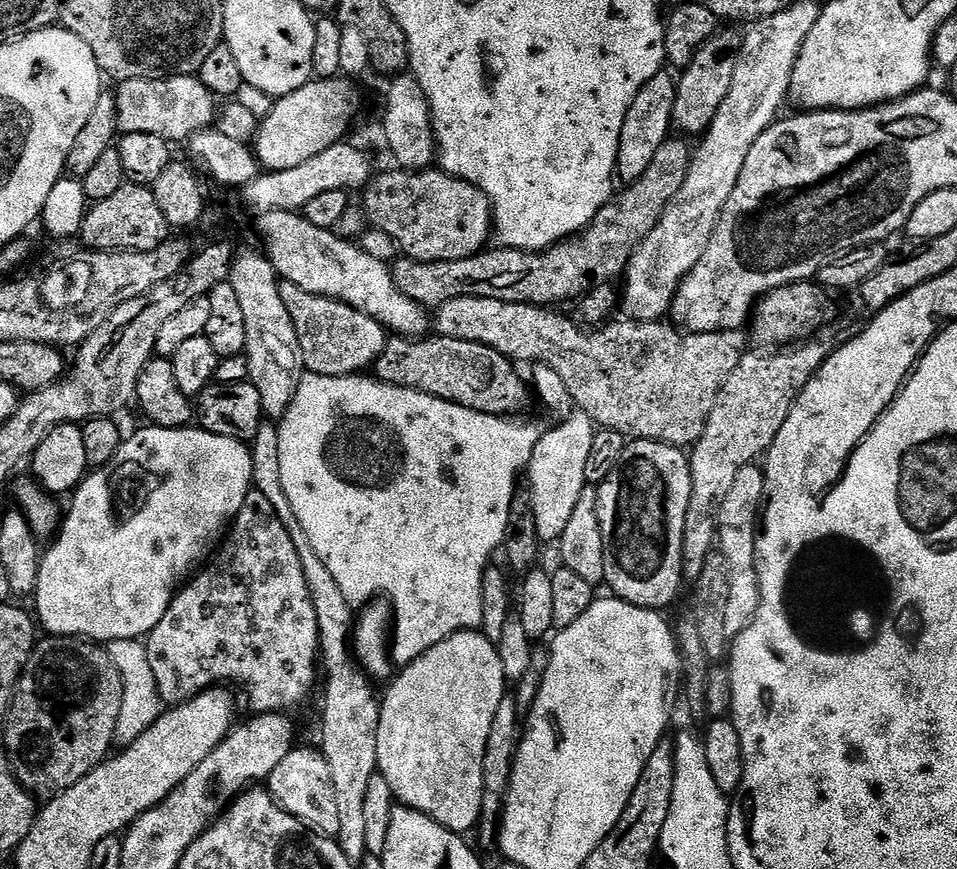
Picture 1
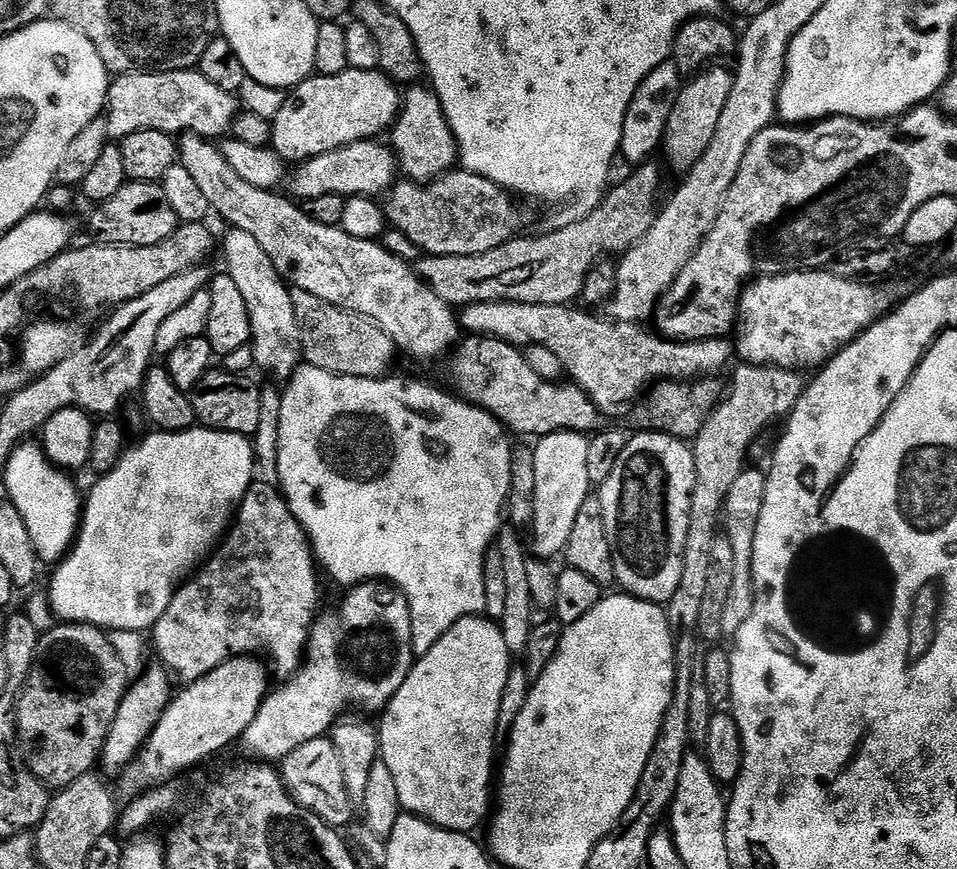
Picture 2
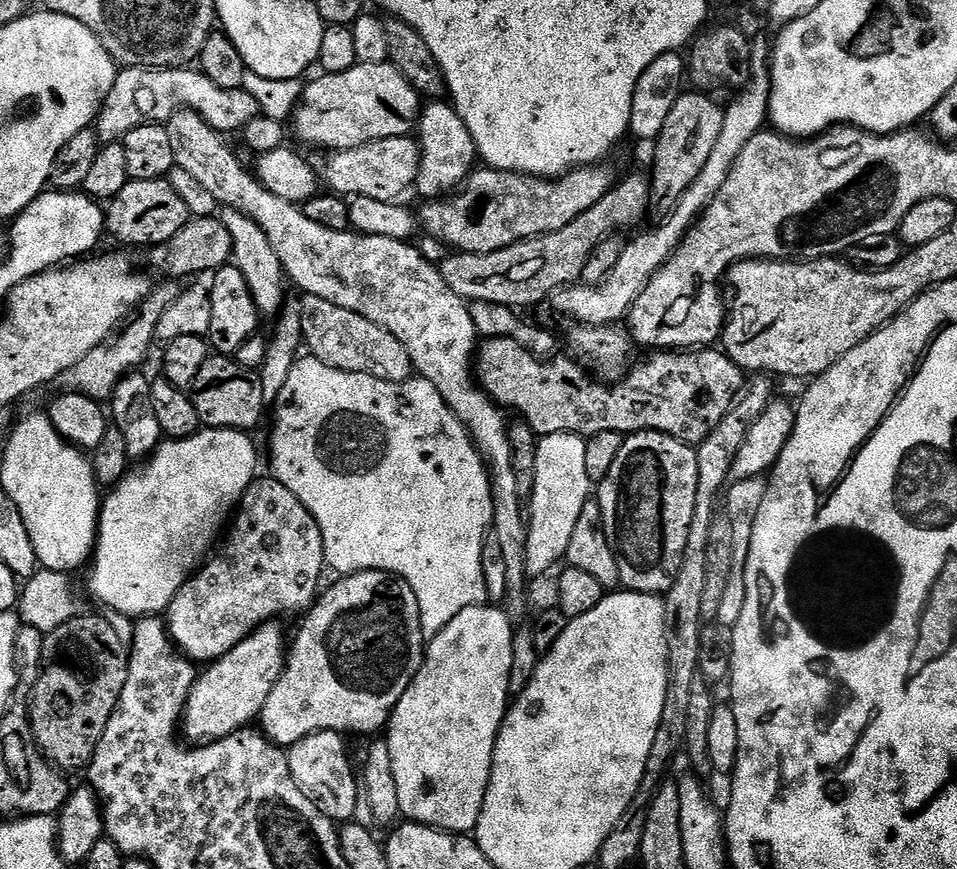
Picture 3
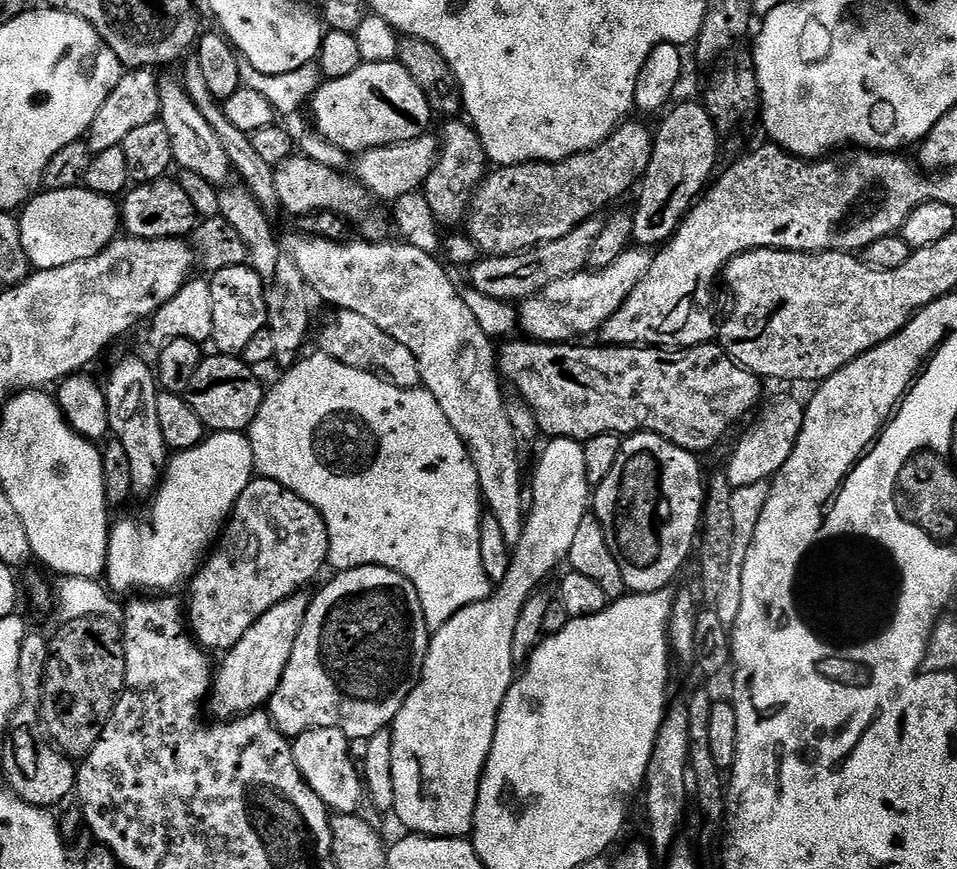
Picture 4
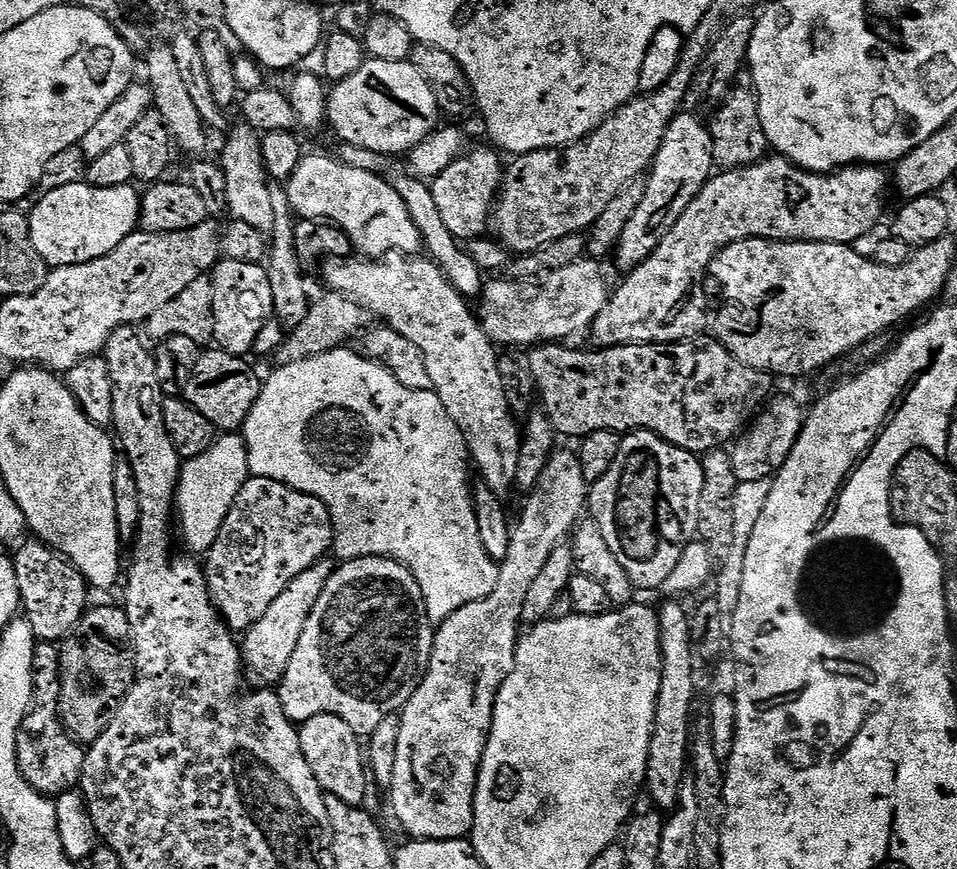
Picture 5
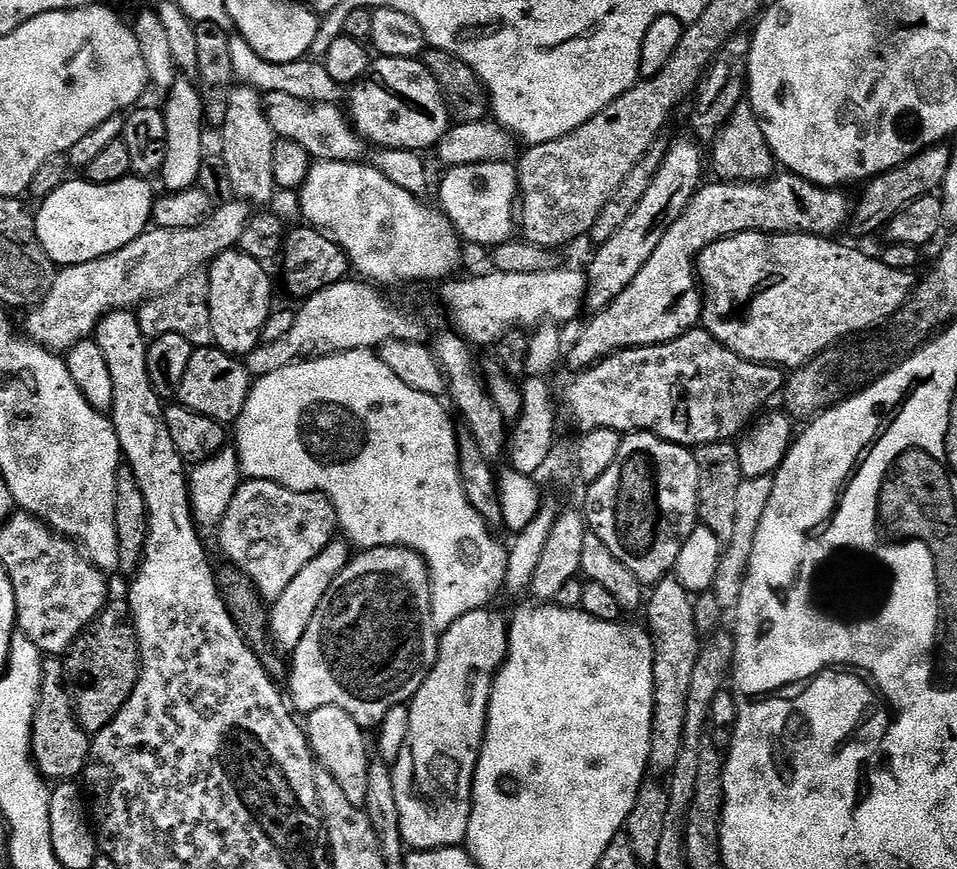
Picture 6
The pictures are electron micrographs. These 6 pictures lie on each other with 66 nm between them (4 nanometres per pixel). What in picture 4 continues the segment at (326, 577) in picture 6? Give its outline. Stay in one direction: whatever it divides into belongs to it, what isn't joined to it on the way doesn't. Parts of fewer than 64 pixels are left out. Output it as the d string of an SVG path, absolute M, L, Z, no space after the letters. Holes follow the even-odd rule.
M307 591L296 592L290 598L278 602L278 606L270 606L246 634L223 653L224 662L219 663L212 681L210 708L217 721L234 720L247 712L263 709L271 701L282 682L282 674L290 662L290 654L294 650L294 642L298 642L298 630L302 630L302 622L308 613L310 596Z

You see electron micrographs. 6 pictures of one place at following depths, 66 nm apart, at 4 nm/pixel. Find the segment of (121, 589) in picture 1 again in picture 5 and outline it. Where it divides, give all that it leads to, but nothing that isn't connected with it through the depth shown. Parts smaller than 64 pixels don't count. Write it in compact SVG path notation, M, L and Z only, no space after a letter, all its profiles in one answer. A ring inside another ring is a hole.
M240 434L221 435L206 454L183 461L176 487L174 516L178 521L179 539L180 536L184 539L189 553L206 554L212 549L222 530L222 522L226 522L226 514L230 514L230 506L234 506L234 498L238 498L238 490L242 490L249 475L248 448Z

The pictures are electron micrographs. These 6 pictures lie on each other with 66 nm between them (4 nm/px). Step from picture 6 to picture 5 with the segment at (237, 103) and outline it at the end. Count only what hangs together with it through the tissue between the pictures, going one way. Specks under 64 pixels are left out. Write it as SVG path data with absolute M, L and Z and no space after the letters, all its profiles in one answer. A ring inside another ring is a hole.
M243 122L237 123L235 129L227 133L228 141L224 144L224 153L218 157L220 169L226 178L226 198L228 199L228 212L246 226L252 226L261 234L271 233L274 226L273 206L270 203L268 171L262 162L260 149L260 136L256 129Z

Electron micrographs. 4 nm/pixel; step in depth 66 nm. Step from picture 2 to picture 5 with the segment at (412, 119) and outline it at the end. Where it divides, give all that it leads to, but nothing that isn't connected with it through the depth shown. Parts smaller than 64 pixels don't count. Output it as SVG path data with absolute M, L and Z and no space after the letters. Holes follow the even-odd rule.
M491 147L488 148L459 156L446 166L446 170L442 170L442 174L430 181L430 204L437 208L443 225L460 242L483 237L490 228L490 217L502 183L502 164L500 168L501 157Z

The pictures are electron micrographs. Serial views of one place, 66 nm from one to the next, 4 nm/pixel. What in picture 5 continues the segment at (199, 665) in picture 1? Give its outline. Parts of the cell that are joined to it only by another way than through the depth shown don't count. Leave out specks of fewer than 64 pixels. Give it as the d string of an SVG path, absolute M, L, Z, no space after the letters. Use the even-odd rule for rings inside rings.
M249 475L242 490L238 490L238 498L234 498L234 506L230 506L230 514L226 514L226 522L222 522L222 530L214 546L206 553L208 592L221 620L233 633L247 632L258 618L262 618L262 614L266 614L270 602L274 602L274 598L278 598L278 594L282 594L282 590L286 590L302 570L310 570L310 566L329 555L333 544L332 519L328 507L320 499L302 494L282 482Z

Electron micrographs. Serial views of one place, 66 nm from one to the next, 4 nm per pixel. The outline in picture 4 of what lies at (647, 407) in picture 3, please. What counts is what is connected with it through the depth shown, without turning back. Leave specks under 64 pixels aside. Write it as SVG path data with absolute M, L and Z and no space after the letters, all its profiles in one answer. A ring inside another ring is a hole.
M513 339L511 342L504 342L498 348L498 372L505 385L513 384L515 395L521 396L534 410L534 418L538 422L541 433L545 437L568 439L570 441L586 441L594 438L598 434L614 432L617 434L635 434L637 432L653 432L662 438L666 438L671 444L676 444L682 450L693 454L708 452L748 411L761 403L760 396L761 377L754 375L748 368L743 368L735 360L730 359L728 353L720 347L719 343L709 342L699 344L693 348L681 348L679 350L669 350L666 348L654 348L651 346L599 346L600 348L583 348L580 342L565 342L563 344L542 344L539 342L529 342L527 339Z

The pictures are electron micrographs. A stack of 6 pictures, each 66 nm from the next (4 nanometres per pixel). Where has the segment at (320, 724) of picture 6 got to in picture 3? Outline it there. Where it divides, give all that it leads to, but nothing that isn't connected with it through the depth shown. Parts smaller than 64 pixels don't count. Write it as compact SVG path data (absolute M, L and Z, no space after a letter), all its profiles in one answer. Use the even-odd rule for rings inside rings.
M315 732L306 738L299 740L287 749L288 765L290 774L294 774L294 782L316 803L333 822L348 822L353 819L356 807L361 807L362 792L358 787L358 776L352 773L352 764L348 761L348 748L344 745L345 737L338 732Z

